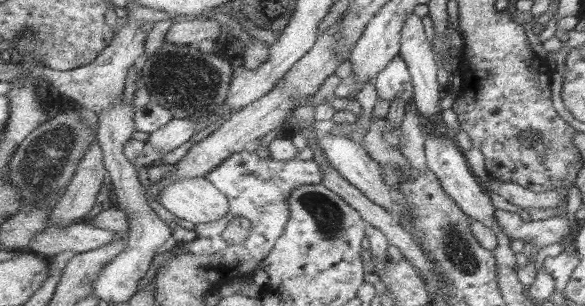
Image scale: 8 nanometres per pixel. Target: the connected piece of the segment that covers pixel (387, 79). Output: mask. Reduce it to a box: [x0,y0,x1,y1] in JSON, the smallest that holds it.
[374,55,415,102]

